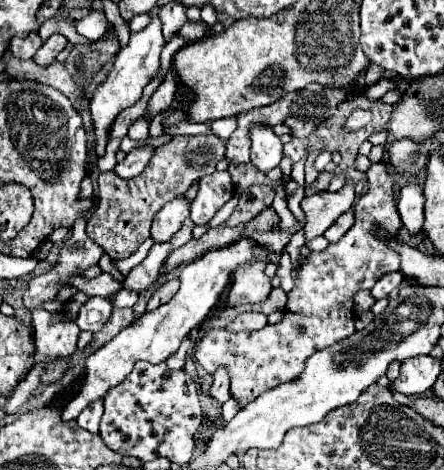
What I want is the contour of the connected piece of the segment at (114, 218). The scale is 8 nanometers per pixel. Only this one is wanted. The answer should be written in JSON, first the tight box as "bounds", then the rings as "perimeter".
{"bounds":[86,133,226,259],"perimeter":[[[212,133],[196,137],[178,135],[172,137],[172,141],[168,141],[166,145],[158,147],[146,169],[134,179],[122,179],[114,171],[100,173],[100,205],[86,223],[86,235],[94,243],[98,243],[112,259],[130,257],[150,237],[150,225],[156,213],[176,195],[184,195],[196,179],[214,173],[214,167],[220,159],[224,159],[224,153],[226,141],[218,139]]]}

